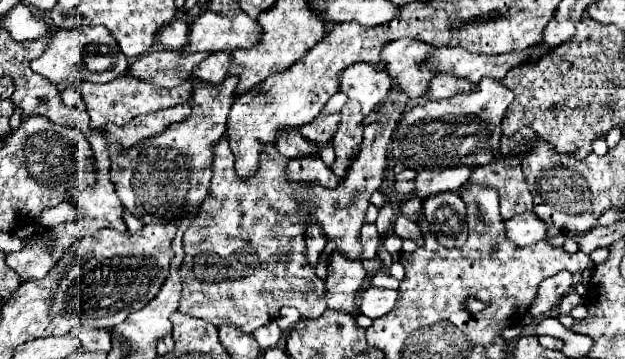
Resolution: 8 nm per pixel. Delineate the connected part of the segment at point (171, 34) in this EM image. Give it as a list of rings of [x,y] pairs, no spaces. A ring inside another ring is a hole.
[[[176,19],[168,25],[164,25],[158,33],[156,33],[156,41],[164,47],[164,49],[180,49],[184,45],[184,39],[186,39],[186,33],[188,33],[188,23],[182,21],[182,19]]]

